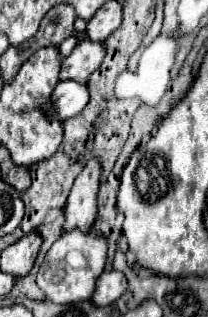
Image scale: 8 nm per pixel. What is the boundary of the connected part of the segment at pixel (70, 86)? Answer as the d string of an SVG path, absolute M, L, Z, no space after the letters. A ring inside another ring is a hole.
M60 81L52 91L52 113L66 121L78 115L88 103L88 87L76 81Z

